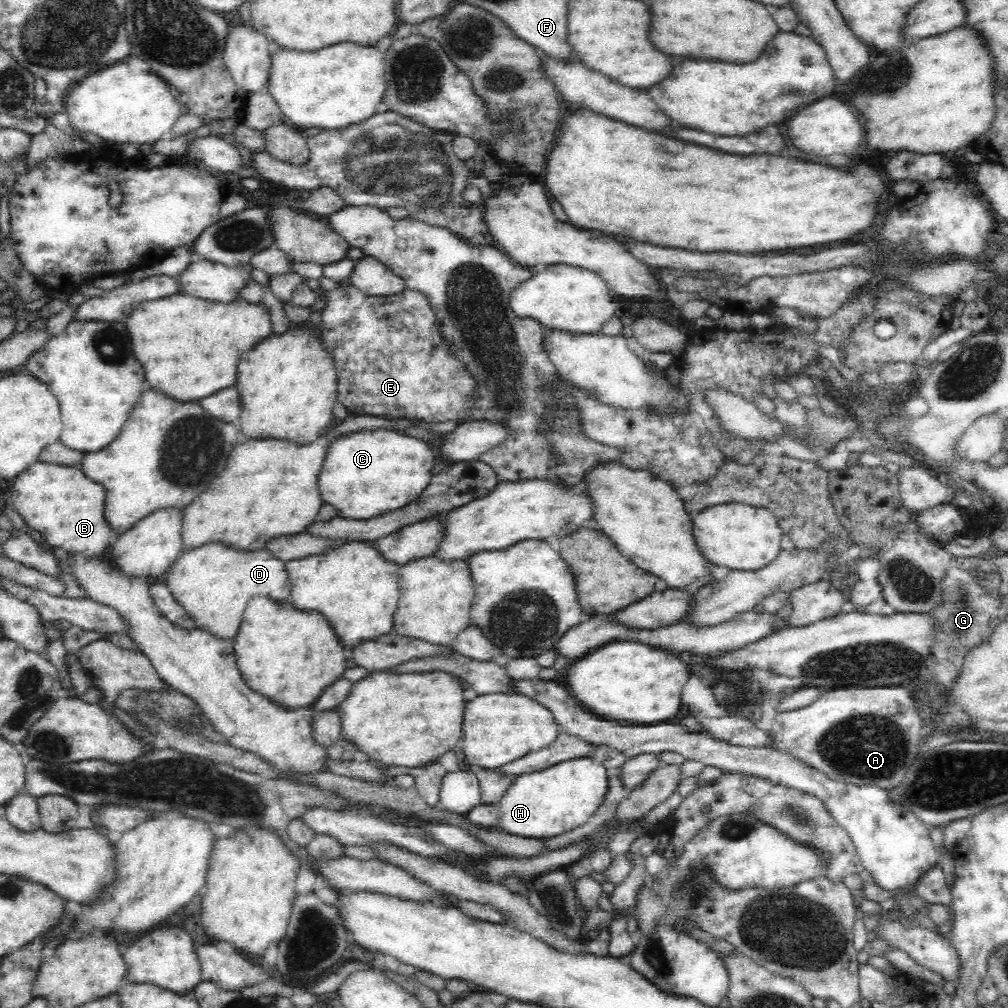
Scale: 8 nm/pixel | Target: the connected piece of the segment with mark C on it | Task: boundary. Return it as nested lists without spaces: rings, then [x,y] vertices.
[[[386,429],[352,432],[330,444],[318,475],[318,490],[321,499],[338,510],[338,516],[368,520],[416,500],[430,484],[437,462],[435,449],[405,432]]]

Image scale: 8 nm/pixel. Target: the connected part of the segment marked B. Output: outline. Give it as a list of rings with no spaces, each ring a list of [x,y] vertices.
[[[40,460],[30,464],[24,472],[20,472],[12,482],[9,500],[25,521],[28,528],[38,530],[46,538],[48,544],[62,548],[69,554],[77,552],[82,556],[98,556],[109,551],[116,537],[105,517],[106,489],[94,480],[90,480],[82,468],[77,466],[54,464]]]

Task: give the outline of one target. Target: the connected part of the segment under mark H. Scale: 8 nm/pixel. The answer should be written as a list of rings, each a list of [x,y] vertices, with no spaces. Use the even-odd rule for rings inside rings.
[[[590,757],[572,758],[544,770],[515,775],[514,782],[497,803],[498,829],[525,838],[559,836],[590,820],[602,805],[608,788],[607,769]]]

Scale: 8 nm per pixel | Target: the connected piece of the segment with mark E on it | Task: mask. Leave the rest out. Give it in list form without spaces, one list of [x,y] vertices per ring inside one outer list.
[[[352,284],[321,294],[326,302],[321,309],[319,332],[324,345],[330,347],[338,371],[340,404],[354,414],[414,418],[428,423],[465,420],[474,406],[478,383],[442,337],[438,318],[425,294],[406,287],[398,294],[370,296]]]

